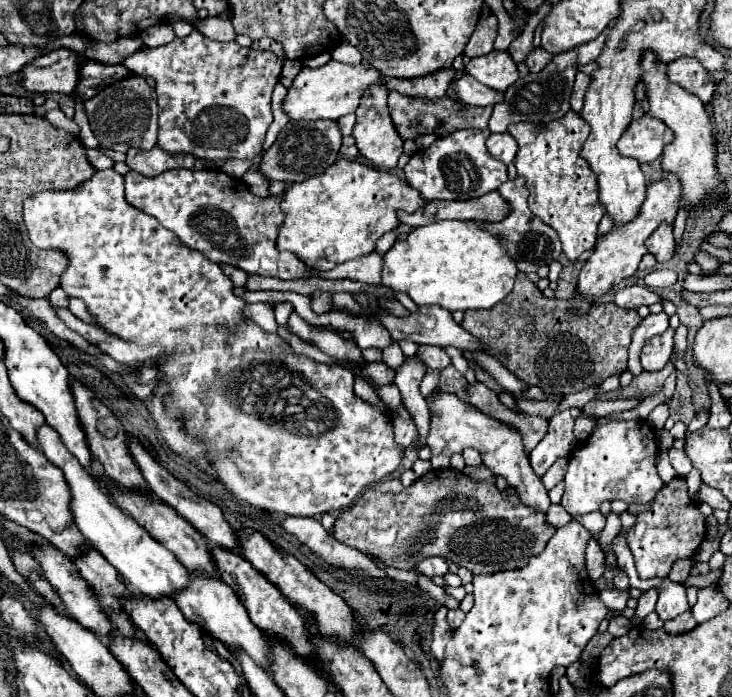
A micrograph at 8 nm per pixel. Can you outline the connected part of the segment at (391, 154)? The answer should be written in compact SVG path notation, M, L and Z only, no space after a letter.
M372 84L364 92L362 102L360 102L358 110L356 110L358 122L356 122L354 132L352 132L352 136L356 138L358 152L380 170L396 168L396 162L398 162L398 158L402 154L402 138L396 134L396 130L392 126L388 106L386 106L386 96L388 96L388 90L386 90L384 84Z

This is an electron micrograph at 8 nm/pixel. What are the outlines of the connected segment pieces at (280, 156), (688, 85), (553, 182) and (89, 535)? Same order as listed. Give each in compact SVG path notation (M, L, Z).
M320 120L320 122L300 122L300 126L286 124L280 130L278 140L264 154L264 174L270 180L282 180L286 184L308 180L316 174L322 174L328 166L336 162L336 154L342 146L342 134L338 122Z
M676 58L668 64L668 78L684 86L688 92L696 94L704 104L708 104L714 96L714 82L708 70L696 58Z
M574 110L548 124L512 124L508 134L518 142L518 154L514 158L518 176L526 180L530 190L530 210L548 226L558 232L562 250L570 260L576 260L582 252L592 250L596 244L596 230L604 216L604 208L598 204L596 174L588 162L580 156L582 144L590 134L588 122Z
M42 424L36 430L38 446L44 452L44 456L58 466L64 472L66 484L70 488L70 512L74 516L74 524L82 532L82 536L90 542L92 548L96 548L120 574L122 580L130 586L128 590L134 594L146 594L150 598L162 598L162 596L174 596L176 590L186 586L188 572L186 568L176 560L176 556L160 546L136 520L126 516L116 504L110 502L108 494L98 486L98 482L64 450L64 444L60 442L60 436L52 426Z

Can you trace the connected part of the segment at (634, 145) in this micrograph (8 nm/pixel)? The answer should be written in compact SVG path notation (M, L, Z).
M642 116L640 120L634 120L628 126L616 148L622 156L630 156L636 158L640 164L648 164L660 158L664 146L670 144L672 138L674 132L664 122Z

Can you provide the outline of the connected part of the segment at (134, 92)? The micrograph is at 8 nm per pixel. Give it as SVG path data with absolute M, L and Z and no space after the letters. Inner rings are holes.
M132 74L124 80L118 80L98 92L94 98L84 102L84 112L90 120L90 128L98 138L100 146L126 152L128 148L152 150L156 144L156 130L158 130L158 106L156 106L156 92L148 86L148 82Z

